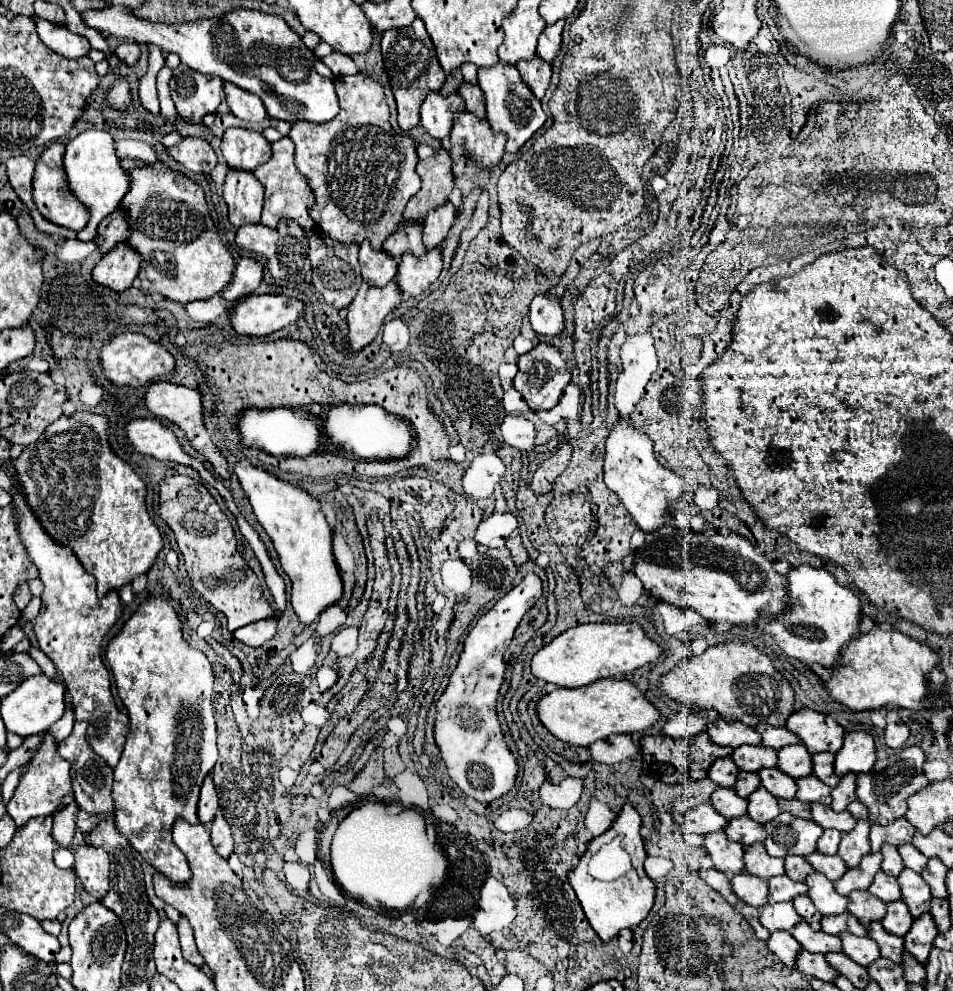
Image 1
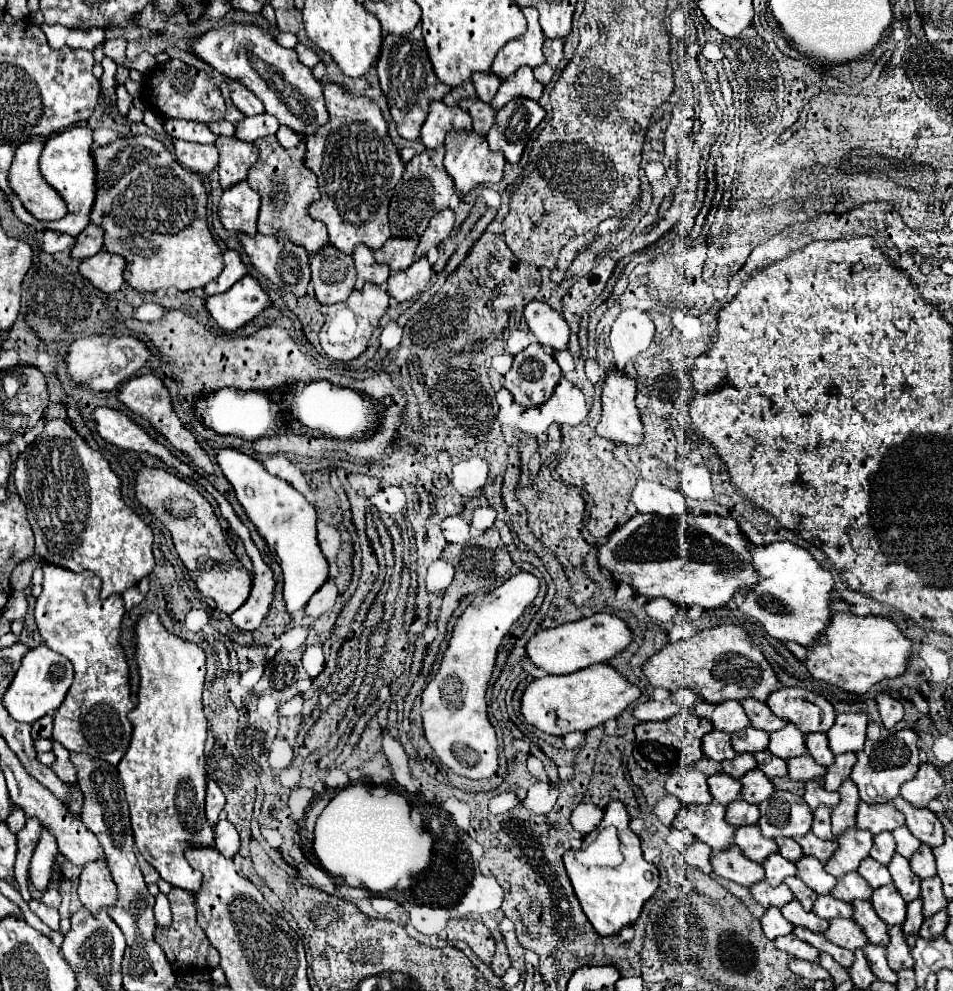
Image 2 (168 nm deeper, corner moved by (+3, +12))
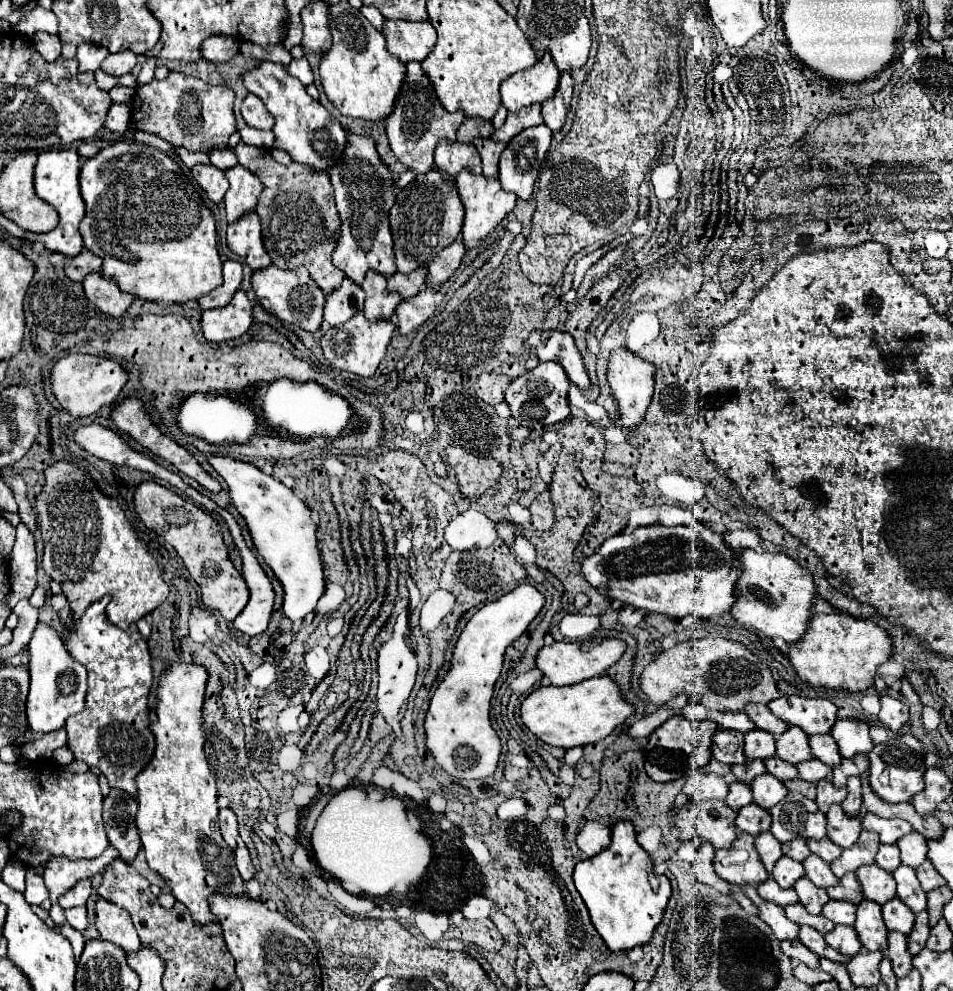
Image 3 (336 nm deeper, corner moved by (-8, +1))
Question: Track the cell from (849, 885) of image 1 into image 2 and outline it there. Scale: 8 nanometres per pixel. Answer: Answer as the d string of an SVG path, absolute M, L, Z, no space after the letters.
M850 827L842 835L838 835L838 849L834 851L832 859L826 861L824 869L834 875L846 875L850 871L858 869L858 863L868 857L872 847L872 833L866 829Z

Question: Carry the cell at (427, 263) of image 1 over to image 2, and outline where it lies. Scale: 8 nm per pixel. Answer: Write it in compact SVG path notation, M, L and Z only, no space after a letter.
M422 257L406 271L392 273L390 279L386 281L386 291L394 301L404 303L404 301L412 299L414 295L422 293L424 287L428 285L430 277L432 277L432 267L430 267L428 259Z

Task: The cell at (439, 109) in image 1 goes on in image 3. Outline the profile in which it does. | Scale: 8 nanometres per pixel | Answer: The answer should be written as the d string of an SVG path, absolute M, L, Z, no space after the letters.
M439 142L435 150L435 166L447 176L457 176L463 168L471 168L475 174L481 174L481 158L471 142Z

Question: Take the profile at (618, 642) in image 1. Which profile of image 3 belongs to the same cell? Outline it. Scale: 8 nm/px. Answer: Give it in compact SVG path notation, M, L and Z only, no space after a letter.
M603 638L593 644L581 644L581 642L553 642L551 646L545 646L537 654L537 668L551 680L553 686L569 686L583 680L589 680L593 676L605 674L625 652L627 644L619 638Z

